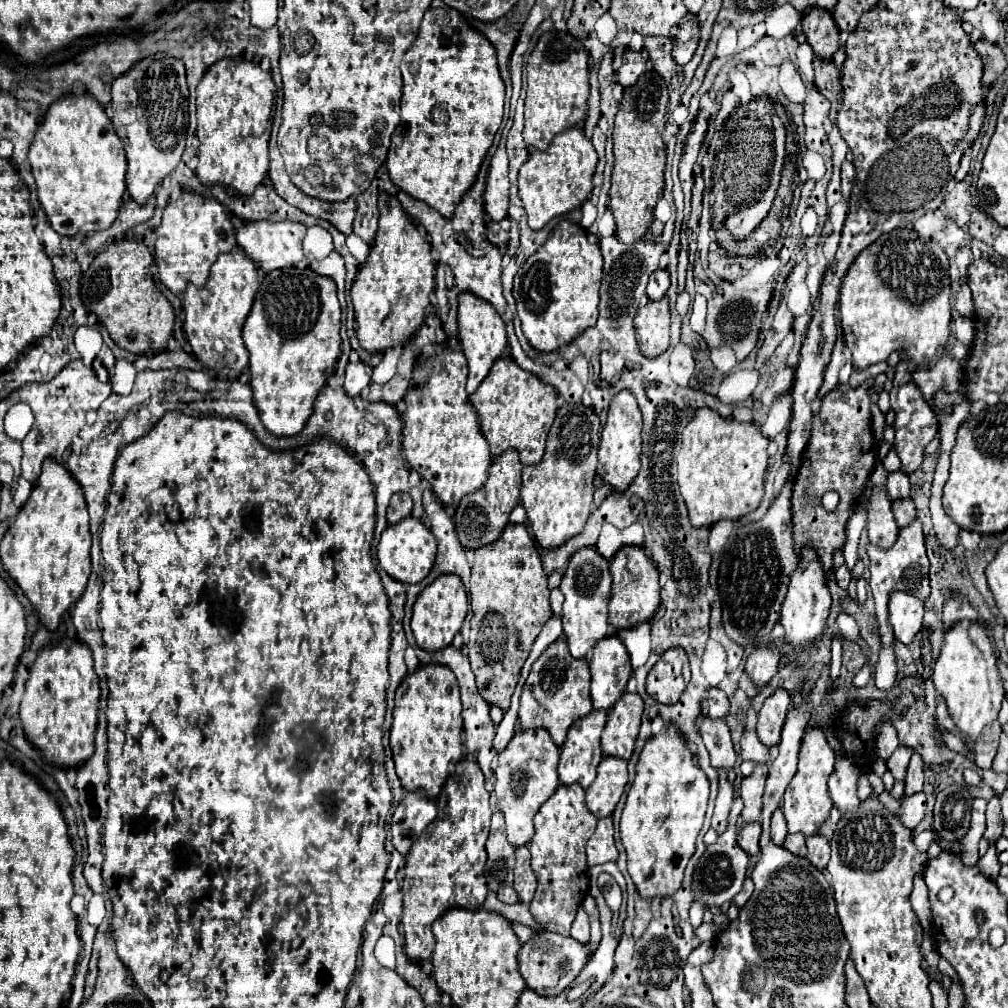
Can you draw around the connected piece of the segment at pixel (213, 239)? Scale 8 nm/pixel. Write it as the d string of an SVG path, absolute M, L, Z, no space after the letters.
M184 190L176 200L166 204L162 222L154 234L154 262L158 266L158 278L178 296L184 292L186 282L192 282L200 288L208 278L210 266L216 262L218 254L236 246L234 226L222 204L214 198L204 198L194 190Z

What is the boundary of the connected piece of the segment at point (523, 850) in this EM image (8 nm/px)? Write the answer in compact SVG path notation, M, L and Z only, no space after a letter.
M526 846L516 848L516 866L514 866L514 890L518 898L530 904L536 890L536 876L530 866L530 850Z

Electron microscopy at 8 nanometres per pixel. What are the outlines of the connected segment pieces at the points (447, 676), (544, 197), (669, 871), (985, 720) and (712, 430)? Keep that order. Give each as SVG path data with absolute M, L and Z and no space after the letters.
M420 664L414 672L408 672L396 690L396 706L390 728L390 746L402 786L406 790L424 788L428 796L436 798L448 774L452 774L456 762L462 758L460 732L460 688L452 670L444 664Z
M574 126L558 134L548 150L532 150L528 160L518 172L518 196L528 216L528 226L540 230L554 216L580 208L592 192L592 176L598 166L598 154L592 142L584 136L582 128Z
M672 724L664 726L660 734L648 738L636 764L636 778L630 786L626 806L620 820L620 836L628 854L628 872L644 898L672 896L682 882L684 868L694 854L694 842L704 824L708 802L708 778L700 770L696 756L688 750L684 734Z
M958 622L944 634L944 644L936 660L932 680L936 690L944 696L948 714L954 720L964 740L976 740L986 726L990 726L1000 712L1004 688L996 670L996 652L988 630L980 622Z
M700 408L692 422L682 432L682 446L678 452L678 486L686 502L692 526L710 528L718 520L738 520L758 508L764 494L764 480L768 468L768 438L764 438L754 422L742 424L722 418L710 408Z

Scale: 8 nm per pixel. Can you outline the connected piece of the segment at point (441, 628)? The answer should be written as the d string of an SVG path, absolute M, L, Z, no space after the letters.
M440 574L440 578L436 578L418 594L412 608L412 632L418 646L424 650L438 650L448 646L464 622L466 610L468 600L462 580L456 578L456 574Z

